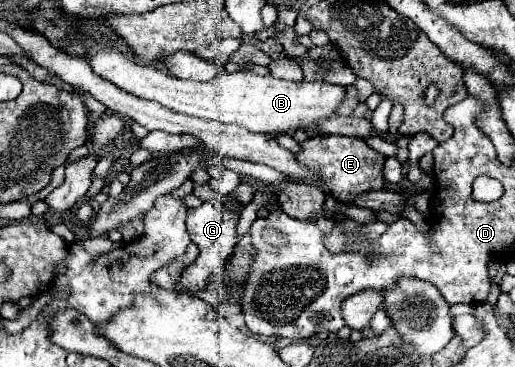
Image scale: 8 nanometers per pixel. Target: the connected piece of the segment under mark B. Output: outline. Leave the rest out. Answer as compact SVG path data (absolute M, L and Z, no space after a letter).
M115 49L99 51L91 59L91 67L99 77L111 81L119 89L133 93L141 99L157 101L169 107L171 111L193 115L199 119L235 123L253 133L267 133L273 137L281 133L291 133L295 129L311 129L317 119L331 117L345 97L345 91L339 85L329 85L323 81L293 83L293 81L275 79L273 75L259 77L251 71L219 73L215 79L207 83L181 81L159 69L147 67L143 63L135 63L131 57Z

